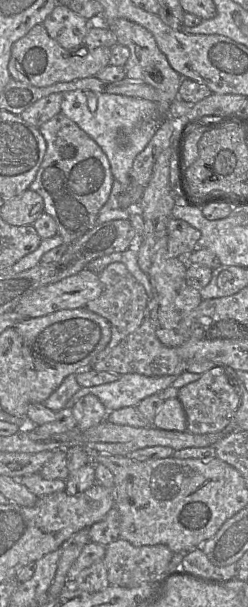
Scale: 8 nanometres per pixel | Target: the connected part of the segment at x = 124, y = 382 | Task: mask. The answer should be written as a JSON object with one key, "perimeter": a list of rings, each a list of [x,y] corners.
{"perimeter":[[[138,373],[122,374],[116,381],[90,387],[80,387],[72,397],[72,402],[93,394],[99,398],[108,411],[128,406],[136,406],[147,396],[170,387],[177,376],[145,376]]]}

